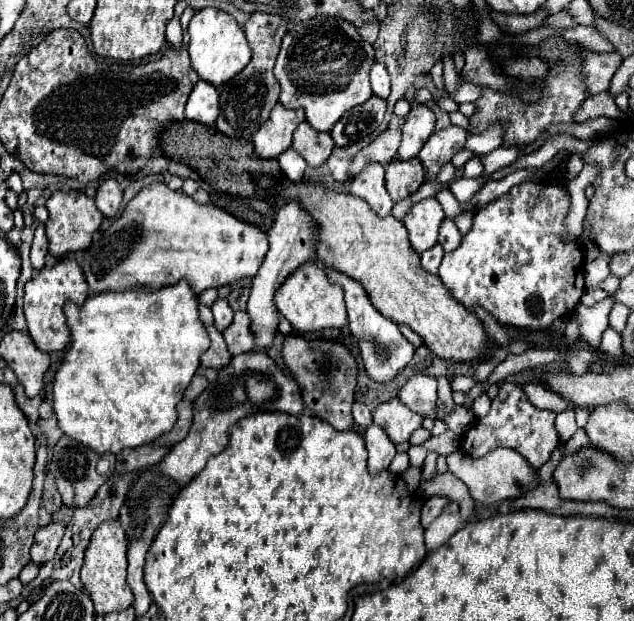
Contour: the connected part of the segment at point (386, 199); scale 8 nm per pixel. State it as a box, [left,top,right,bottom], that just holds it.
[350,165,394,217]

